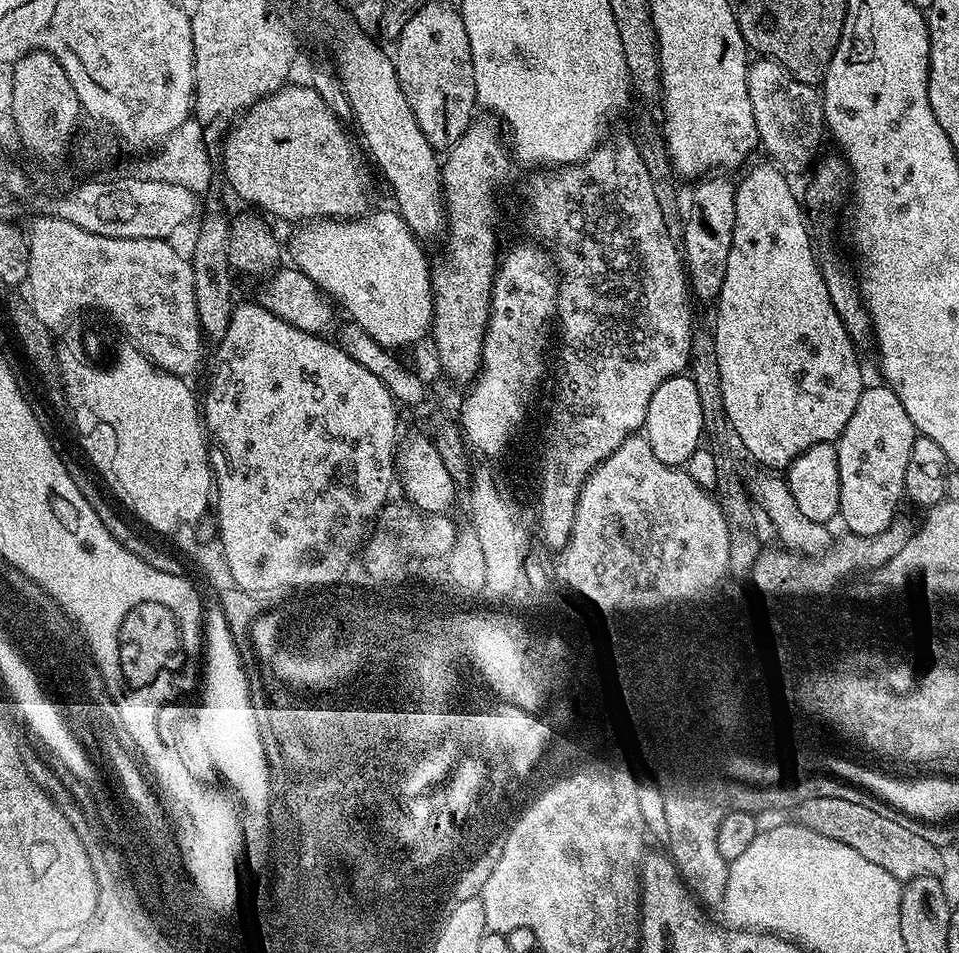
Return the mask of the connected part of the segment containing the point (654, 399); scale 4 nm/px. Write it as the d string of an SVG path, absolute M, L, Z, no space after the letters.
M688 374L666 378L666 382L662 382L662 386L658 386L650 398L642 429L642 435L654 452L654 458L671 468L687 465L688 459L701 447L700 435L703 432L704 404L700 401L695 382Z

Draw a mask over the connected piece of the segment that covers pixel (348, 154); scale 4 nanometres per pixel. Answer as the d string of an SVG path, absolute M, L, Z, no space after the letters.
M288 82L245 111L239 123L227 133L223 141L224 176L229 186L242 199L257 204L261 213L269 212L284 220L311 222L325 218L354 220L363 217L368 208L368 188L356 161L356 150L344 128L315 89L304 82Z

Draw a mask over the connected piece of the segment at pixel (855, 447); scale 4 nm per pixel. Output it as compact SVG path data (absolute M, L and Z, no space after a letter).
M867 395L860 396L850 422L846 422L840 439L835 441L840 479L838 516L856 538L880 536L897 519L896 507L904 496L906 466L918 435L902 402L883 395L873 400L868 400Z

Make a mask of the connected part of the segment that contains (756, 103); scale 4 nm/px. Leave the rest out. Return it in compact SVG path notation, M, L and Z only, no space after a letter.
M767 58L755 59L749 65L747 88L757 139L761 149L768 154L767 159L787 176L794 176L807 167L808 170L826 134L819 91L811 84L798 82L776 60Z

